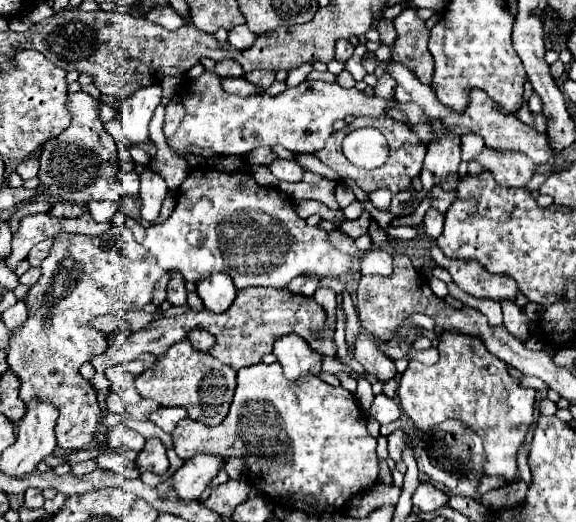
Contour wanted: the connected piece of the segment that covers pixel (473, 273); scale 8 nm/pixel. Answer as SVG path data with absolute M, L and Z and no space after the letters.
M433 244L431 248L431 256L433 260L445 268L455 284L469 292L475 298L489 298L489 300L517 300L517 282L513 282L513 278L507 276L491 276L479 262L473 260L449 260L441 254L441 250Z

